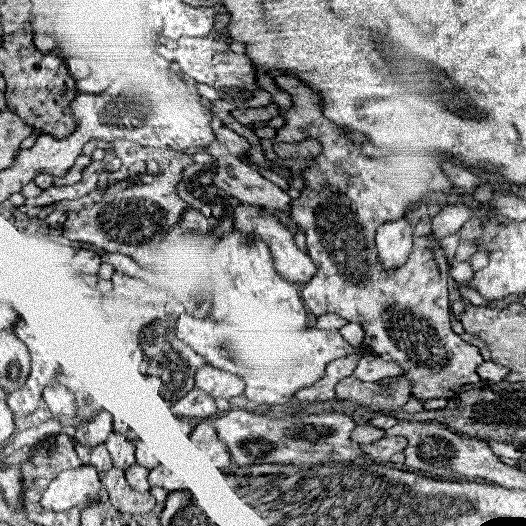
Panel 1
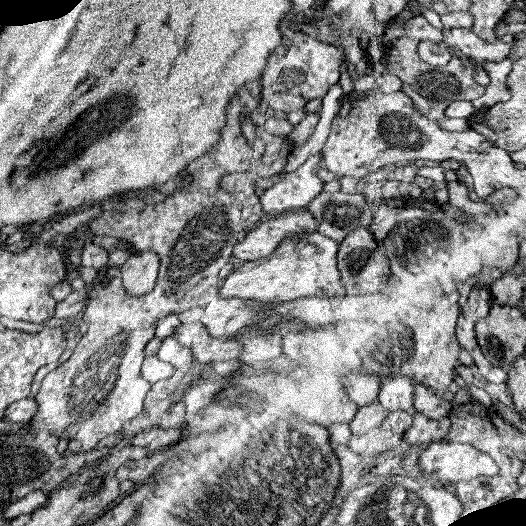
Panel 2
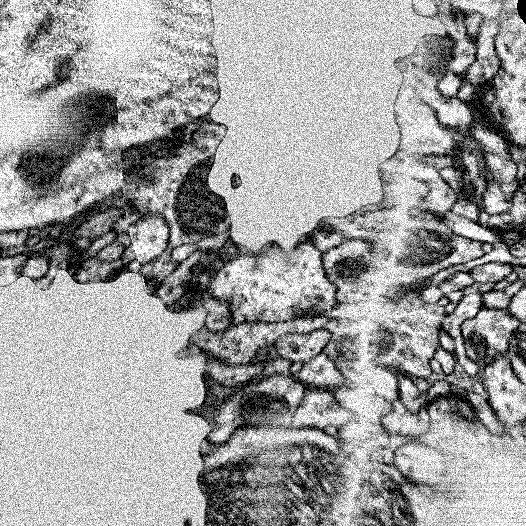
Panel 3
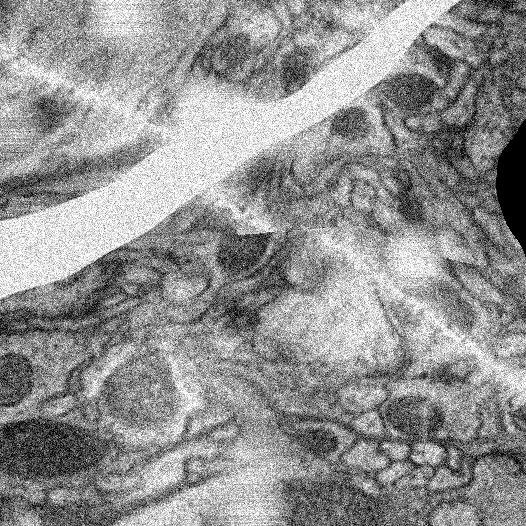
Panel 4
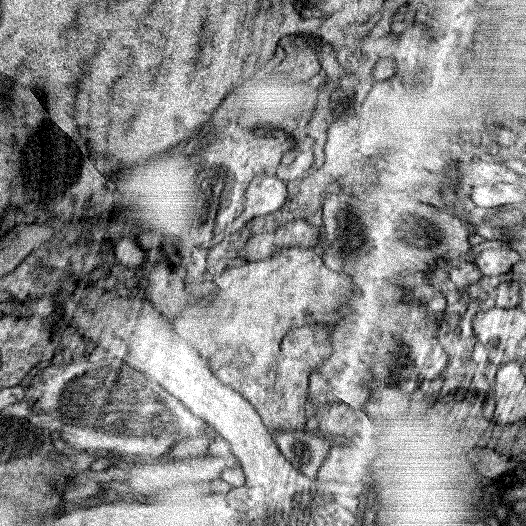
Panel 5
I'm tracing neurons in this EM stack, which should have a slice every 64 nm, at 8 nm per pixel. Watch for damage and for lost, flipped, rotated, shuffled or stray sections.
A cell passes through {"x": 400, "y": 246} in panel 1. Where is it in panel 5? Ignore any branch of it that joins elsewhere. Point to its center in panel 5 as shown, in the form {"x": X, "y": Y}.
{"x": 169, "y": 292}

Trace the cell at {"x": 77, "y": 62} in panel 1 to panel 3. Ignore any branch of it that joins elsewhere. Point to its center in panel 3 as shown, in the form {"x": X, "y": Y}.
{"x": 449, "y": 87}

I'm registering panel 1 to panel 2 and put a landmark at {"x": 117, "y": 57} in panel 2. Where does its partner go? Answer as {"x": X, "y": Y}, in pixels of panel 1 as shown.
{"x": 411, "y": 22}

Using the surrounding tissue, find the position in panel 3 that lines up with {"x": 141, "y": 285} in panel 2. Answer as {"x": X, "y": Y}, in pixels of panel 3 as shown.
{"x": 151, "y": 244}

